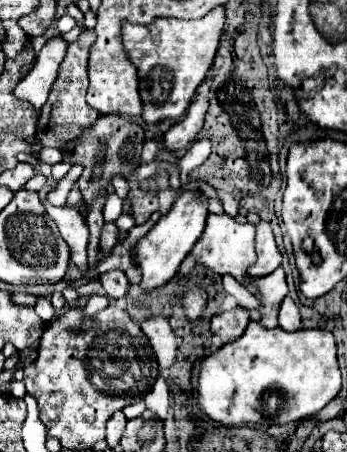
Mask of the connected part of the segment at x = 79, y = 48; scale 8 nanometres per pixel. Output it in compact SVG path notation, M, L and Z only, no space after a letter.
M82 30L82 34L78 36L76 42L72 42L68 46L68 54L64 58L64 62L60 64L58 70L58 78L52 84L52 90L48 94L48 100L44 104L44 108L40 110L40 124L36 128L36 138L42 146L48 148L64 148L64 144L78 140L84 130L92 128L94 122L98 120L100 114L96 114L96 110L92 110L86 104L86 90L88 90L88 50L94 44L96 34L94 30Z

